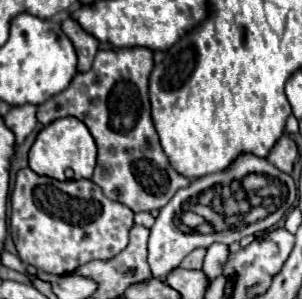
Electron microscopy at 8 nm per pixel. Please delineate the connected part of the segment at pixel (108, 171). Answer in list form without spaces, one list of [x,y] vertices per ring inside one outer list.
[[[148,48],[98,50],[88,72],[76,74],[66,90],[38,106],[42,126],[66,116],[74,116],[88,126],[98,146],[92,182],[100,186],[108,198],[126,204],[132,212],[162,208],[180,188],[190,186],[188,178],[172,170],[168,156],[160,150],[156,128],[152,126],[148,102],[148,78],[152,68],[154,58]]]

